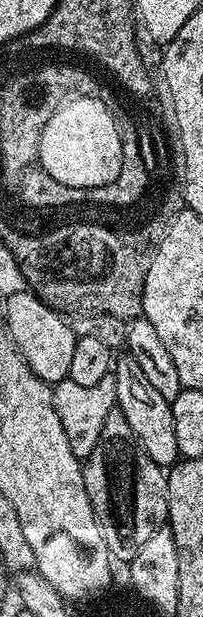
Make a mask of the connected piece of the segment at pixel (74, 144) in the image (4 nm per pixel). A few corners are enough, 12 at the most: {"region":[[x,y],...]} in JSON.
{"region":[[98,99],[62,103],[36,162],[72,188],[120,176],[117,119]]}

